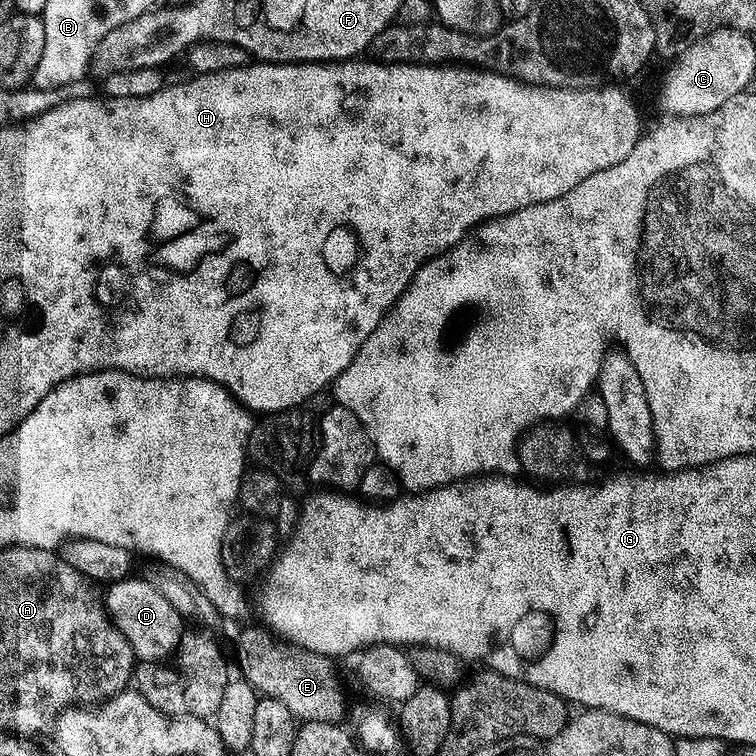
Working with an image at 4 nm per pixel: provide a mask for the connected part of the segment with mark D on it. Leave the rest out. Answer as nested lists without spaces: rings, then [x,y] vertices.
[[[129,578],[107,585],[102,604],[113,628],[121,632],[132,647],[137,661],[164,660],[180,644],[182,613],[167,601],[159,587],[144,580]]]

